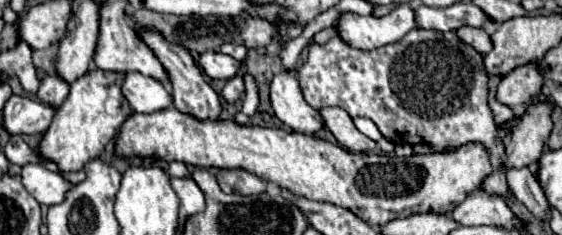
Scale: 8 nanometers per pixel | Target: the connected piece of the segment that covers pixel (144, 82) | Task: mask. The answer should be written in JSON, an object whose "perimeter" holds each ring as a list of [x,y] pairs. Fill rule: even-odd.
{"perimeter":[[[142,73],[124,75],[122,95],[136,113],[154,113],[172,103],[172,95],[166,91],[166,87],[152,77],[144,77]]]}

